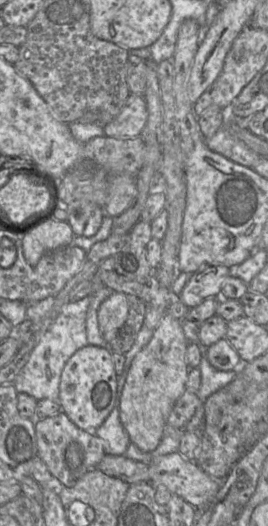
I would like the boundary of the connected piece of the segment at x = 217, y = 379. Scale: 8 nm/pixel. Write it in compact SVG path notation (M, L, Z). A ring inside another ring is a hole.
M201 346L202 358L198 365L201 373L201 383L197 391L198 397L201 401L205 401L212 393L218 391L219 389L228 385L233 381L236 375L243 369L244 365L247 363L241 359L233 370L221 371L214 368L206 357L206 348Z

